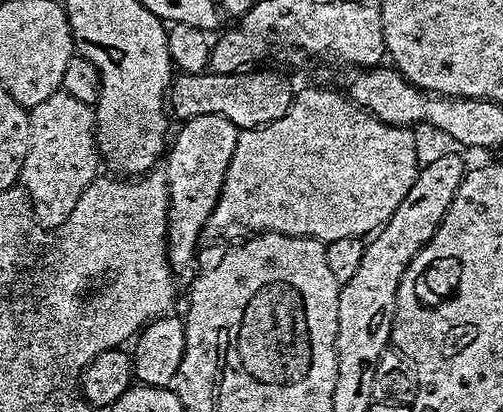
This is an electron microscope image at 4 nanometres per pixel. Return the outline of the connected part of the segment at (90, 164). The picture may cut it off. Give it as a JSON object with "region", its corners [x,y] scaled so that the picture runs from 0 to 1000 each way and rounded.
{"region":[[[121,214],[97,233],[97,243],[60,260],[58,274],[62,328],[58,369],[50,369],[42,459],[54,471],[72,541],[85,553],[107,553],[145,515],[165,459],[191,439],[189,410],[199,410],[201,393],[189,352],[189,272]]]}

